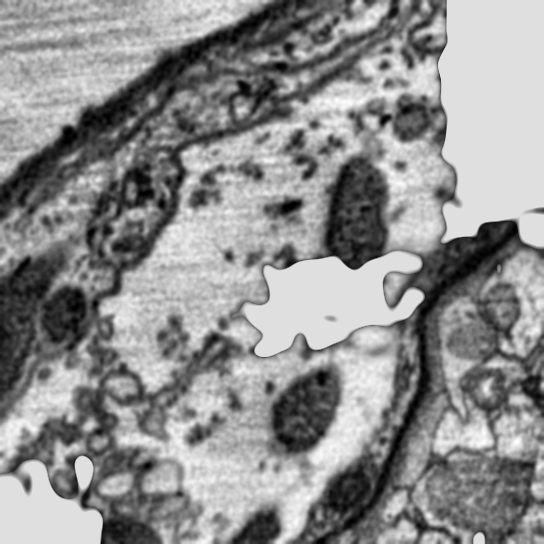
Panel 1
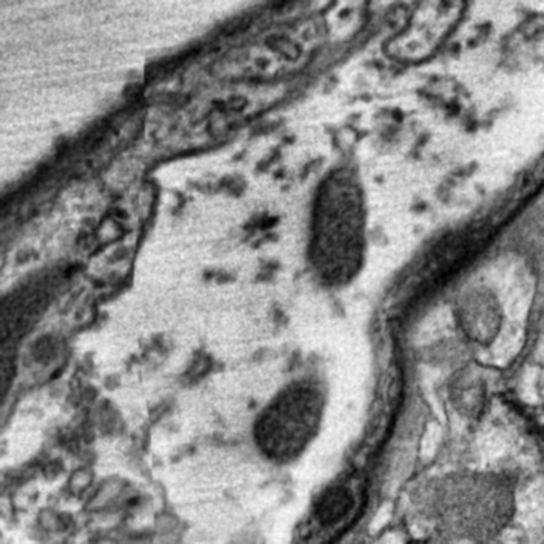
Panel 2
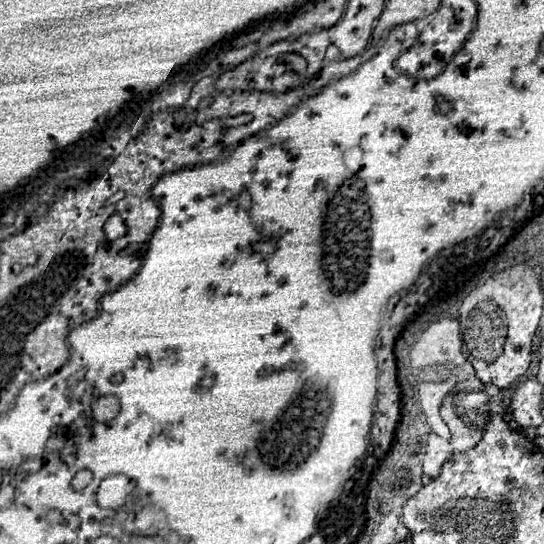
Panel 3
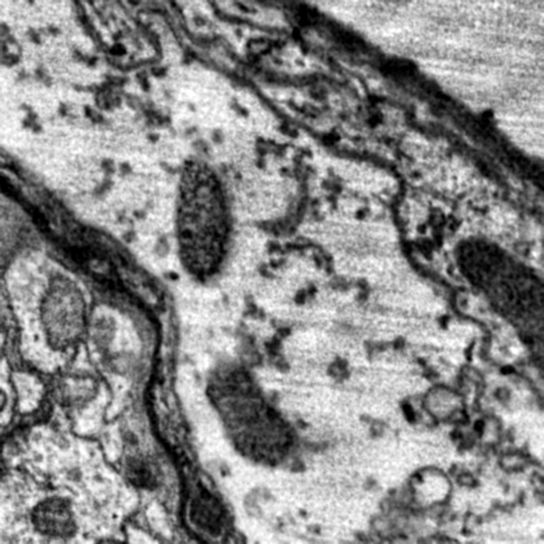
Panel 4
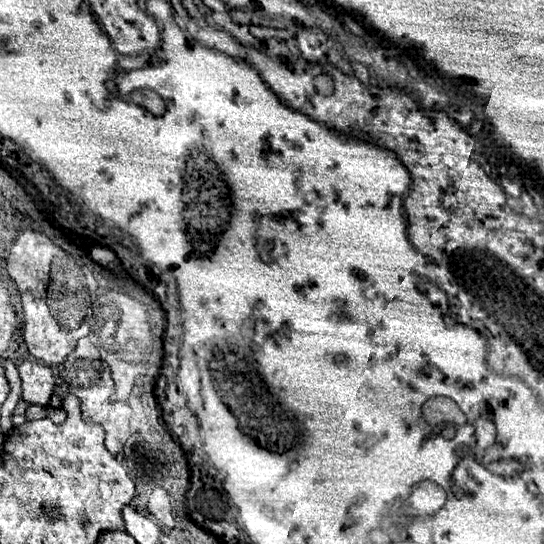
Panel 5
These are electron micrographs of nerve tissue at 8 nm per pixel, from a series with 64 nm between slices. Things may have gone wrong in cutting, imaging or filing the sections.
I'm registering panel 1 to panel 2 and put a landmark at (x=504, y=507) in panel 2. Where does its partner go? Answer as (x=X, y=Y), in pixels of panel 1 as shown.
(x=520, y=496)

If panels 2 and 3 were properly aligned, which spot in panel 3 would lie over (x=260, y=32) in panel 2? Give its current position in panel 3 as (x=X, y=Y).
(x=270, y=48)

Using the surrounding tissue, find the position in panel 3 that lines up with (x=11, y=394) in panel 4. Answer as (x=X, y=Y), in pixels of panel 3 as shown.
(x=536, y=406)

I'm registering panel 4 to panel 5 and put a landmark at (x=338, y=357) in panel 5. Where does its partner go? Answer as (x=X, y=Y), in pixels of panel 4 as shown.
(x=334, y=366)

